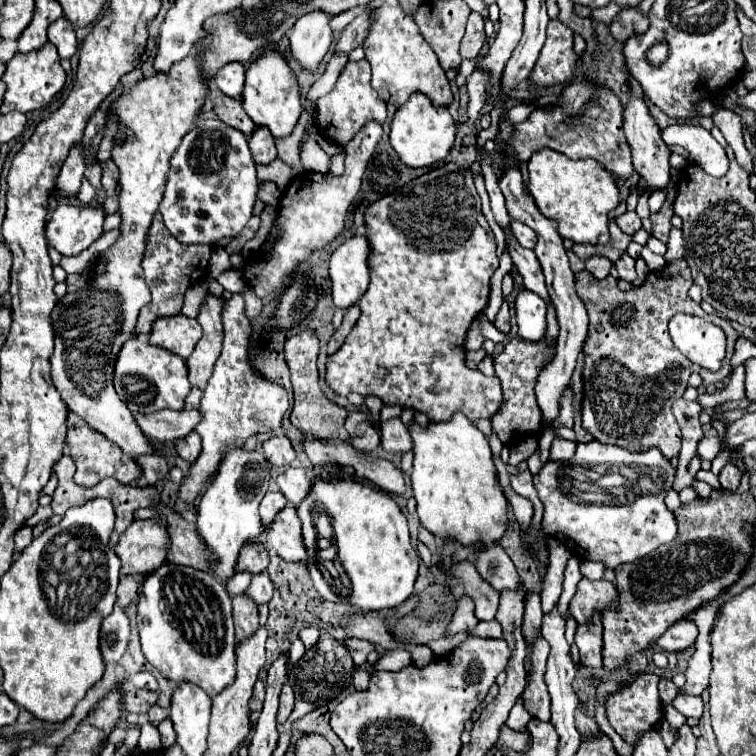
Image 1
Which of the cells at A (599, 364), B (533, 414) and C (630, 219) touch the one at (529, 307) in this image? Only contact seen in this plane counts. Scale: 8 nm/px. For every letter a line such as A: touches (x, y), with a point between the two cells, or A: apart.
A: apart
B: touches (529, 341)
C: apart

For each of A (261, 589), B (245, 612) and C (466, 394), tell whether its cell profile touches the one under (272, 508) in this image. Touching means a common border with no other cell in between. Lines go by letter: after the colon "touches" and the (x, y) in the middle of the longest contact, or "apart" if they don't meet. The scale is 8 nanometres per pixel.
A: apart
B: apart
C: apart

